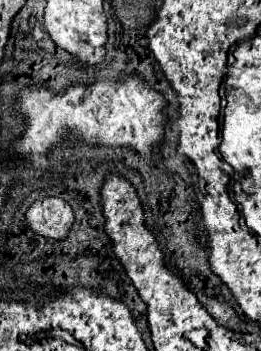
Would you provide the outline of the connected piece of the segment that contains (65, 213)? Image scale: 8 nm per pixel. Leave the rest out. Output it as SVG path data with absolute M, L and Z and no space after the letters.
M44 198L28 208L26 220L36 234L62 240L70 230L70 220L74 220L72 214L72 206L62 198Z

